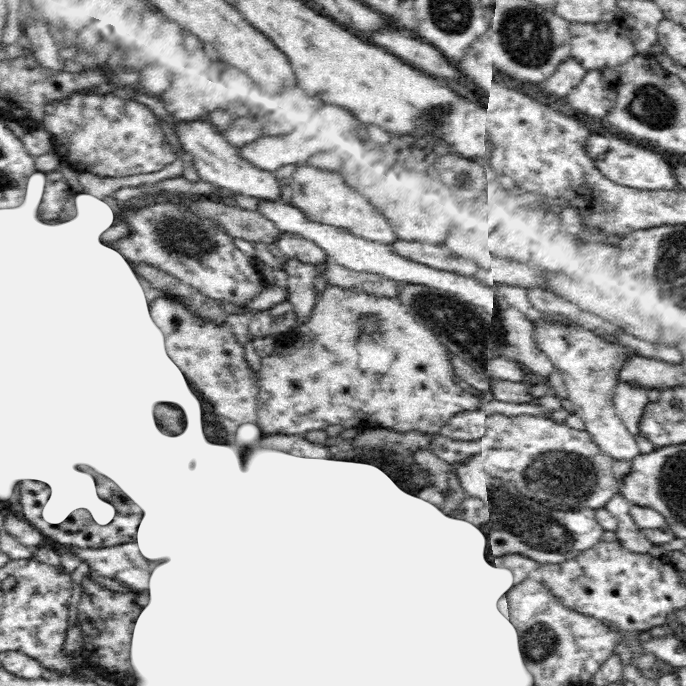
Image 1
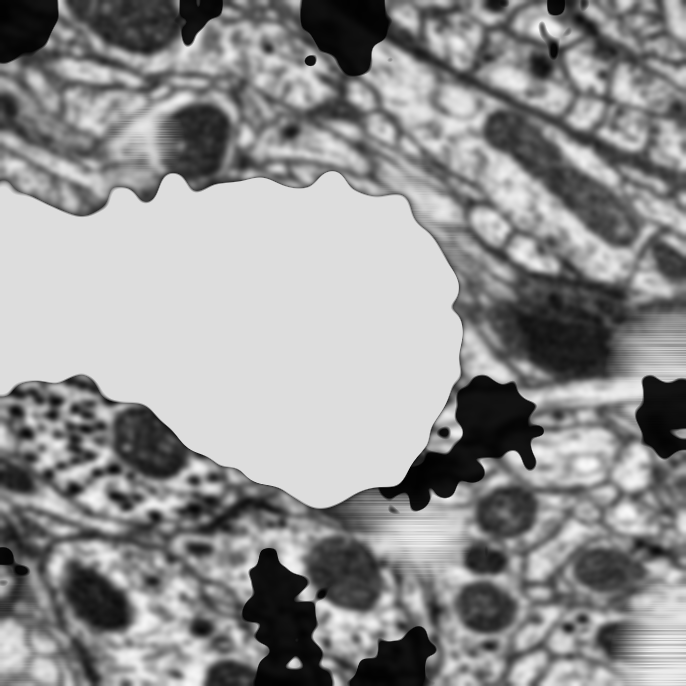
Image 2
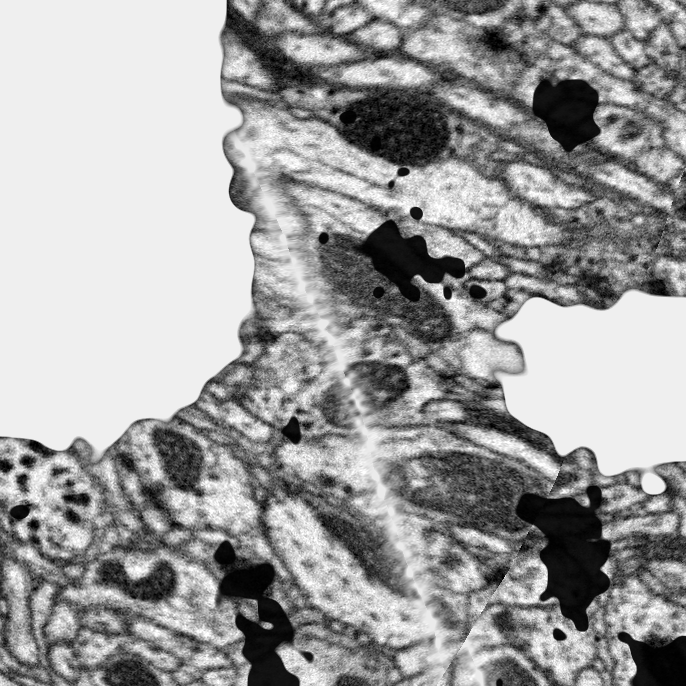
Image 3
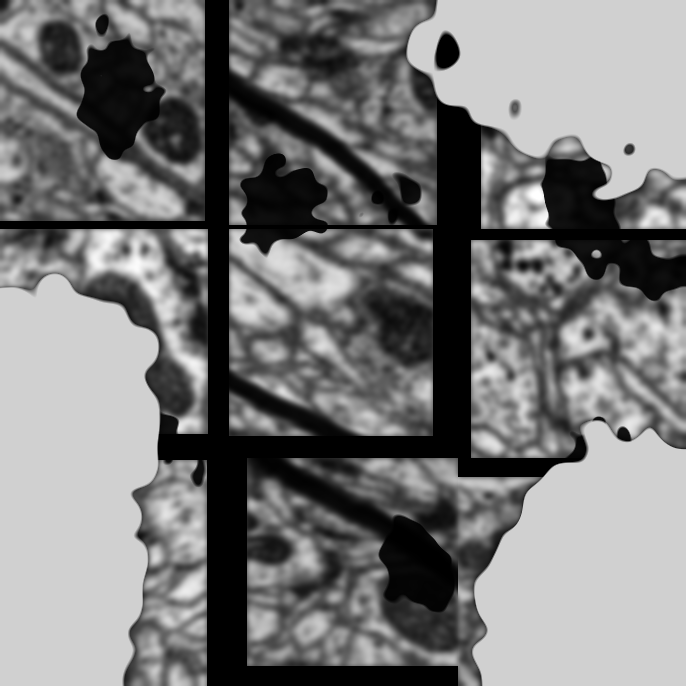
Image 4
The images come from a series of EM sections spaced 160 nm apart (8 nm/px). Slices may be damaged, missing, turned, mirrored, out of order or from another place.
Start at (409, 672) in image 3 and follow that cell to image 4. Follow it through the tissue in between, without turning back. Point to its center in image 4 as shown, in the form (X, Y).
(201, 579)

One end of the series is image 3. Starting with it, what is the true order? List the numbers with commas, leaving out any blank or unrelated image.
3, 4, 1, 2

